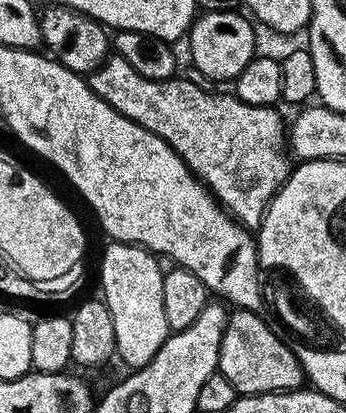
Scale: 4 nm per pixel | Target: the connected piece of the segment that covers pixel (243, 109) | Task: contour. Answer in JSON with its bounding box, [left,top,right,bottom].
[87,30,287,230]

